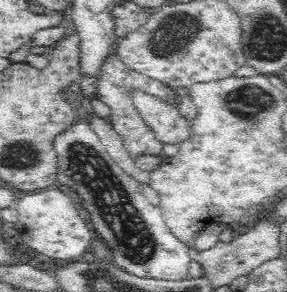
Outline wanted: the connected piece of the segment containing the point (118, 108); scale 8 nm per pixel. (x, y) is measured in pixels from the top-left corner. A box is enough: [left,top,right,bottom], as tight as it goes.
[96,54,180,163]

